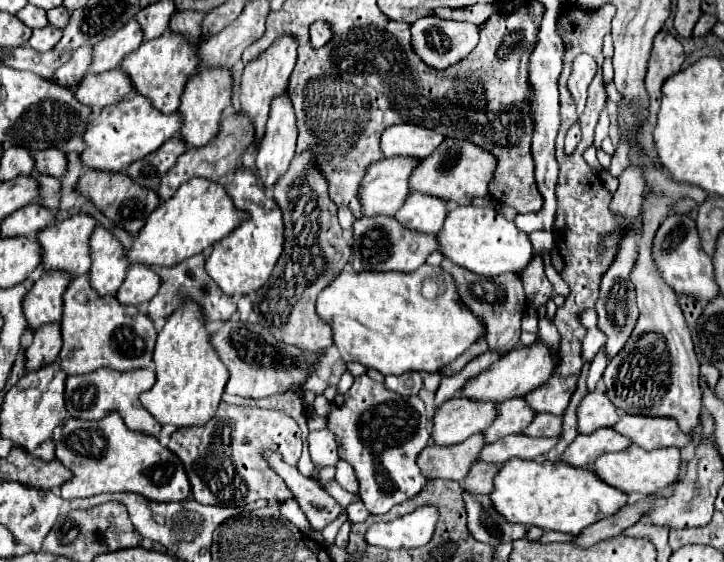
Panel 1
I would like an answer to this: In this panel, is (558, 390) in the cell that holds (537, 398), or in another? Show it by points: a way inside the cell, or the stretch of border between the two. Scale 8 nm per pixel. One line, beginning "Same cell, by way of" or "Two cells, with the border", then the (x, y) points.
Same cell, by way of (546, 390)

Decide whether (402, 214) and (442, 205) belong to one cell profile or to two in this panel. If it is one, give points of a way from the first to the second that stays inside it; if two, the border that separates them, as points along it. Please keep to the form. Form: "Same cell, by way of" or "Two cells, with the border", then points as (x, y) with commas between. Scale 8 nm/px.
Same cell, by way of (422, 206)

